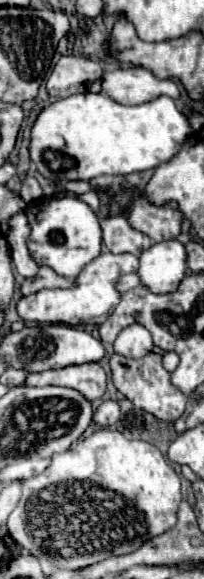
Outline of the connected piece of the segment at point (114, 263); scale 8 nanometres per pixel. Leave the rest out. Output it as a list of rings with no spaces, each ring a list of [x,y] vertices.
[[[102,253],[92,263],[84,267],[78,275],[78,287],[74,289],[42,289],[38,293],[26,295],[16,303],[16,311],[24,321],[36,323],[68,323],[68,325],[103,323],[114,311],[120,301],[120,293],[116,291],[116,281],[124,273],[132,273],[138,269],[138,257],[130,253]]]

